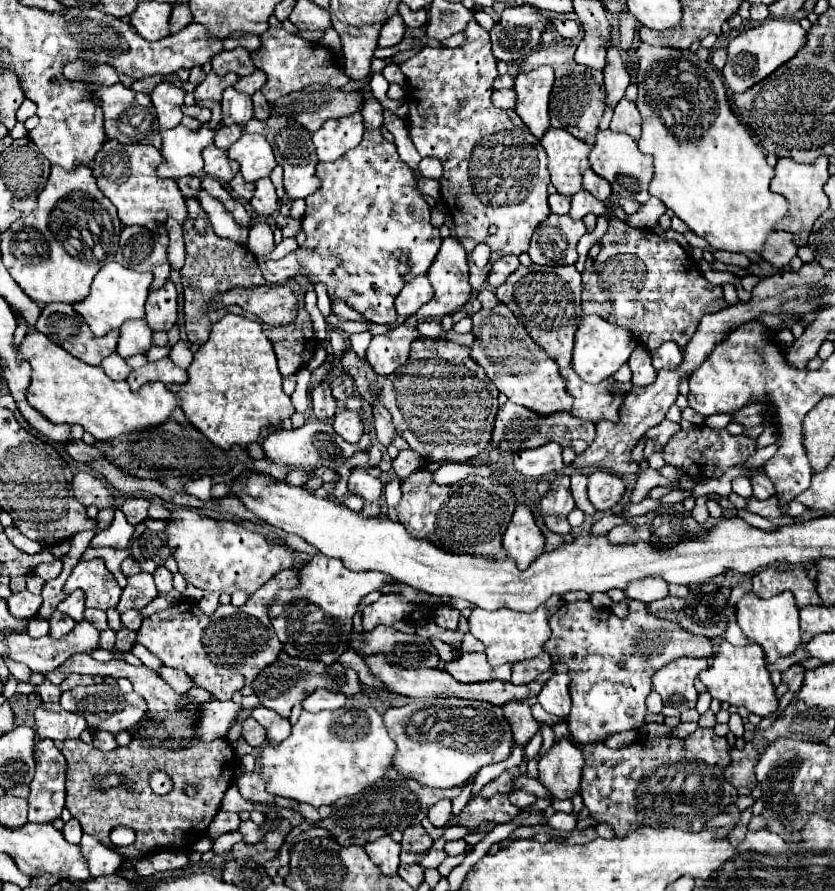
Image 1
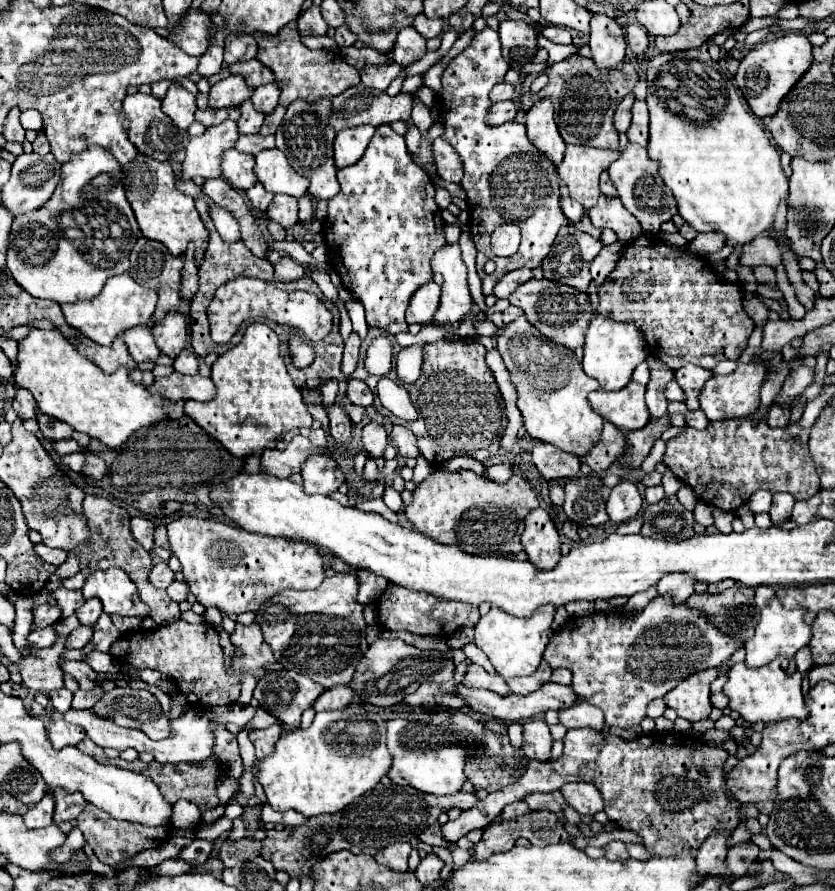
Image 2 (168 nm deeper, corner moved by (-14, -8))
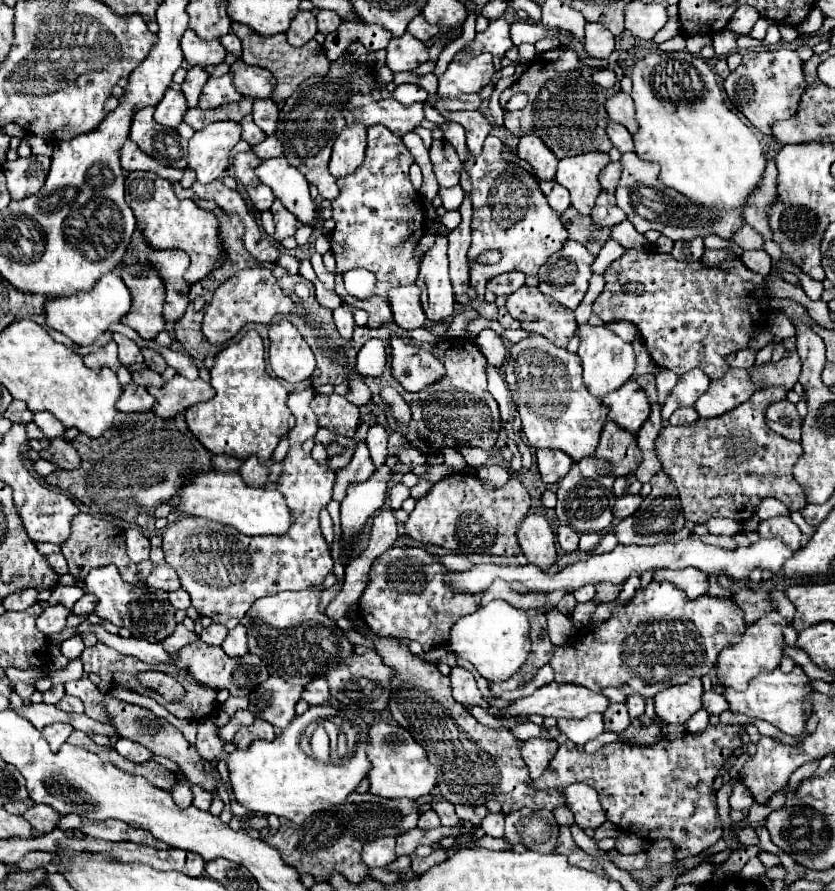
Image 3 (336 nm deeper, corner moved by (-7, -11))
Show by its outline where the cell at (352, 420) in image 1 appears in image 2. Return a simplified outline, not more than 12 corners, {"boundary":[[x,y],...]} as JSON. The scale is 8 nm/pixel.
{"boundary":[[382,424],[362,428],[364,450],[380,458],[388,436]]}

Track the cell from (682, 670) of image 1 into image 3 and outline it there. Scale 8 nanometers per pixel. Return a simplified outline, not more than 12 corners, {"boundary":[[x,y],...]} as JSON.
{"boundary":[[685,685],[655,695],[655,713],[665,723],[685,723],[701,705],[703,685]]}

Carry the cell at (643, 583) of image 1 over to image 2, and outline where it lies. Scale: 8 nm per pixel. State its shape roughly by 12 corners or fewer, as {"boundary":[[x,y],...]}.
{"boundary":[[666,574],[658,594],[682,604],[694,594],[696,580],[688,574]]}

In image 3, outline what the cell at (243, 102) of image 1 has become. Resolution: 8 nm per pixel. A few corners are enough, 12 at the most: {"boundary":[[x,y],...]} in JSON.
{"boundary":[[247,115],[243,125],[243,139],[253,147],[267,135]]}

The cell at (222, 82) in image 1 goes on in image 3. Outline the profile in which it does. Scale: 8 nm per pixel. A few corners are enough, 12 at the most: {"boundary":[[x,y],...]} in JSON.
{"boundary":[[233,75],[209,77],[199,99],[201,109],[239,101]]}

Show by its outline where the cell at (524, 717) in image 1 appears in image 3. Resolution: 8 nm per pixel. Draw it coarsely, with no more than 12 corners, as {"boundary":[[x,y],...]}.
{"boundary":[[529,739],[523,761],[531,779],[543,775],[557,753],[557,741]]}

